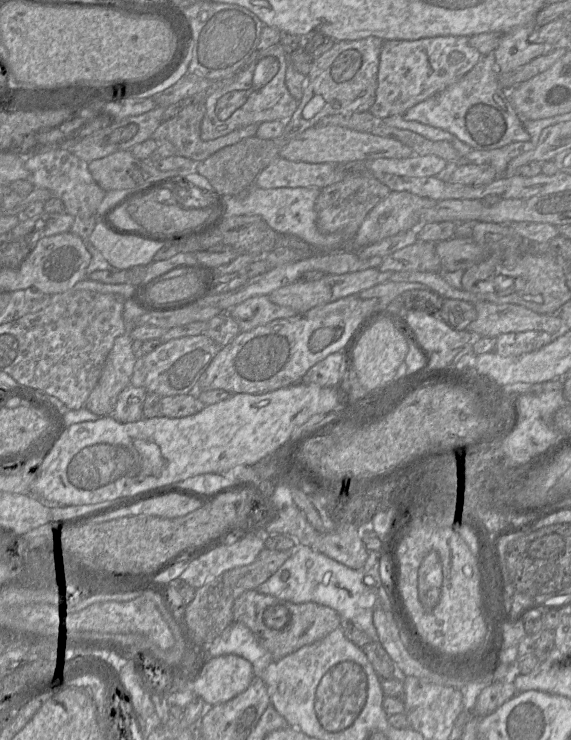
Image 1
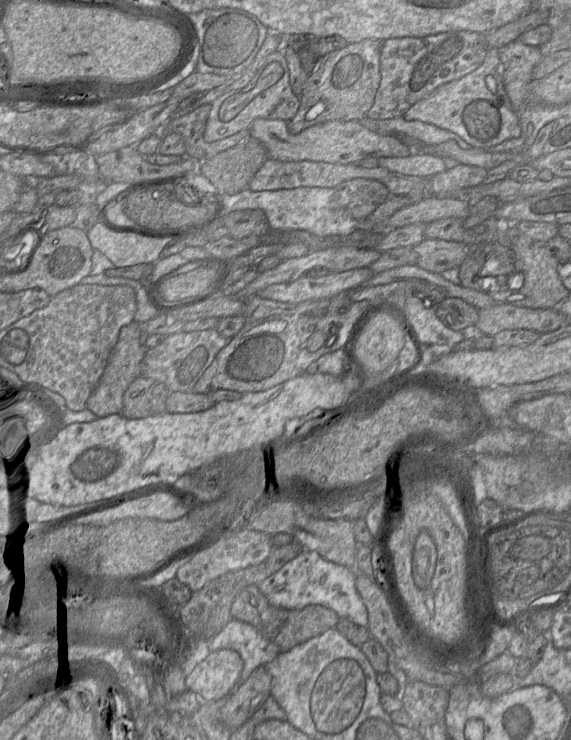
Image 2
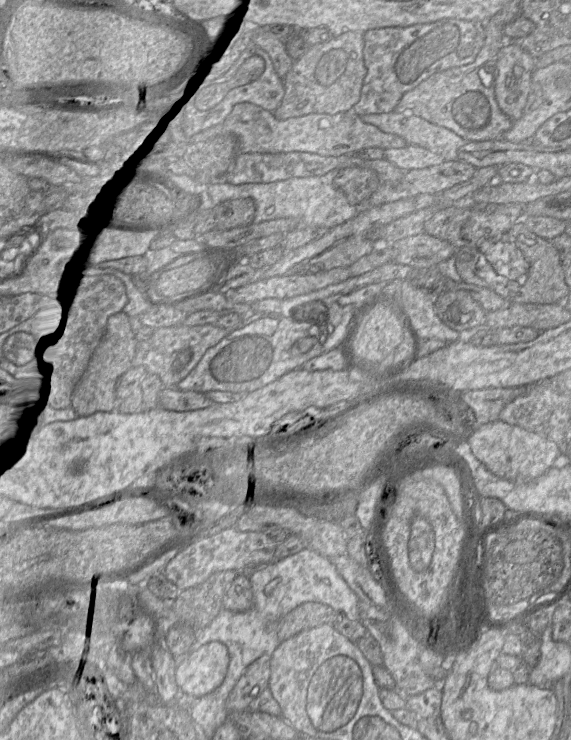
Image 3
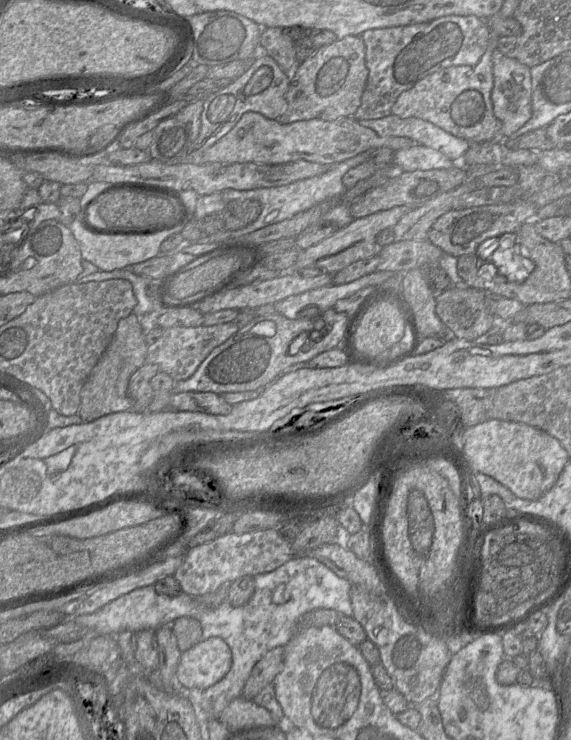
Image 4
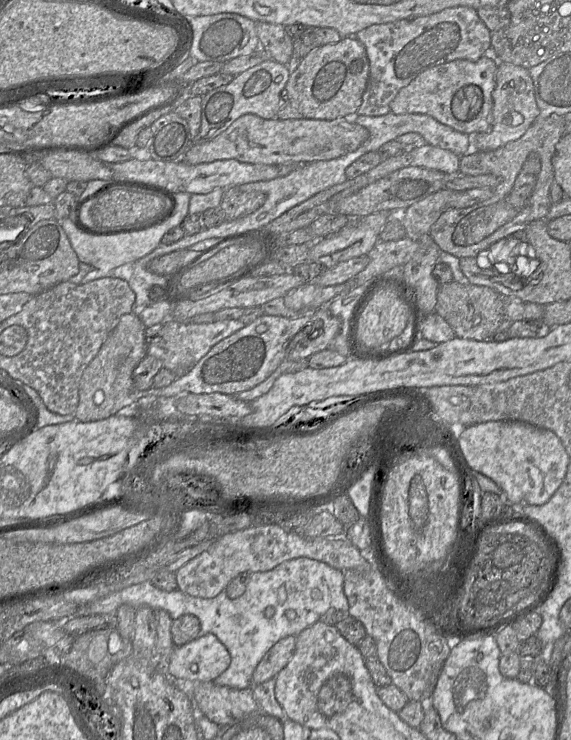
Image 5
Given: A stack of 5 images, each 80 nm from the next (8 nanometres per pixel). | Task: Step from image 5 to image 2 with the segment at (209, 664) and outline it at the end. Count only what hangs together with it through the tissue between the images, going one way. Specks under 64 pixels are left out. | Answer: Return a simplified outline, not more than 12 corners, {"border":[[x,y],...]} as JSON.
{"border":[[213,651],[185,683],[203,702],[238,687],[243,661]]}

